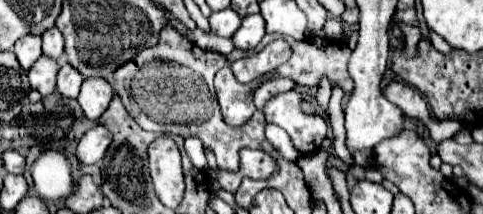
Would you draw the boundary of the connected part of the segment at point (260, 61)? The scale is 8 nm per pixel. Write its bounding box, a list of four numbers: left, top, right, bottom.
[233,39,291,83]

